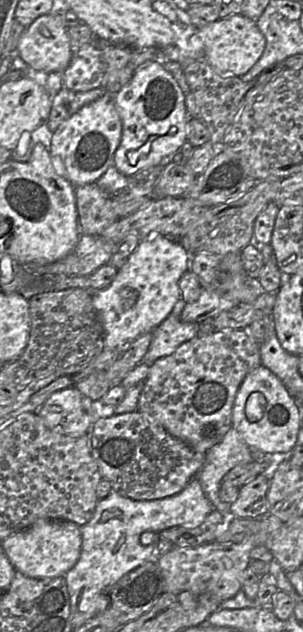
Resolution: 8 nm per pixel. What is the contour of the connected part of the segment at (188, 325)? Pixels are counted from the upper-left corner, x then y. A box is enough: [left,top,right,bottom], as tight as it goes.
[142,298,200,366]

